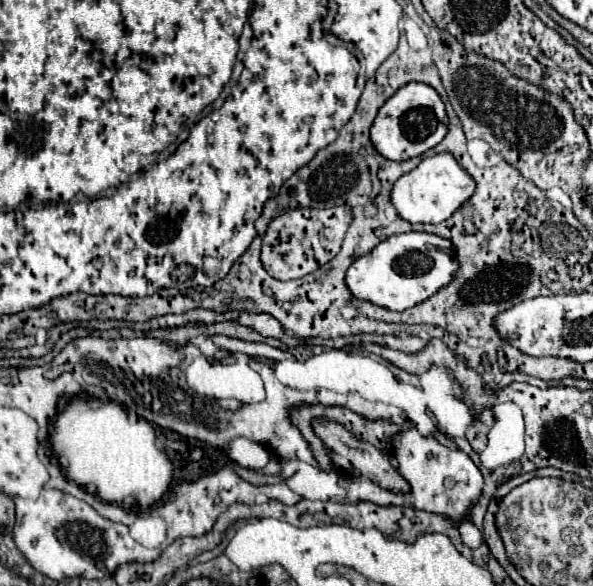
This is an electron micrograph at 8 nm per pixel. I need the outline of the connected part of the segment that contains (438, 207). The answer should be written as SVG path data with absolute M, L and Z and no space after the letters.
M436 154L424 158L414 170L410 170L394 182L390 190L390 202L396 208L398 216L410 224L440 224L448 220L472 196L472 190L472 178L468 178L468 174L458 166L452 154Z

